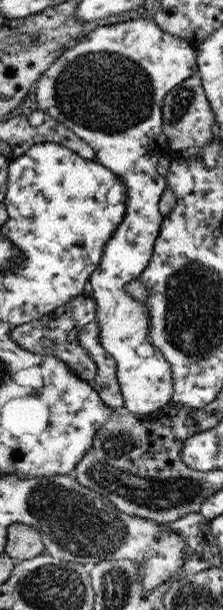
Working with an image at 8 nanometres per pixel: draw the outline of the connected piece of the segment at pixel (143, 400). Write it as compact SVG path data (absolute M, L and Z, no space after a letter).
M142 16L142 18L138 20L128 20L127 22L120 23L116 22L111 25L103 24L95 30L92 30L90 33L86 34L78 44L75 44L74 48L67 49L61 59L56 60L54 65L50 67L50 70L42 75L42 78L38 80L36 86L36 100L39 104L38 108L46 113L48 119L60 122L64 128L72 130L74 134L77 134L84 142L88 143L88 146L91 146L94 149L95 155L97 156L95 160L98 163L105 165L105 167L109 168L112 172L117 173L118 178L125 184L127 190L124 218L122 219L120 226L118 226L114 231L114 234L110 237L110 240L107 241L101 256L100 265L89 278L92 292L88 295L91 296L97 304L96 321L101 327L101 344L105 347L106 352L108 352L117 363L117 381L118 384L121 385L120 392L124 401L122 409L136 414L154 413L162 407L166 407L170 404L171 400L173 400L175 392L174 384L176 380L174 380L173 366L170 364L170 360L163 355L163 352L159 348L156 348L151 341L151 320L149 319L149 310L143 301L134 300L134 298L126 292L125 286L130 281L140 278L141 274L146 270L146 266L149 266L148 262L152 262L153 250L156 246L158 235L160 235L161 232L161 224L163 223L162 214L158 212L158 204L160 204L158 200L160 200L162 192L166 190L166 180L164 180L164 176L160 176L160 174L156 172L156 166L158 166L160 156L170 156L173 155L173 153L168 152L169 138L162 129L162 126L164 126L164 123L162 123L162 103L164 97L168 95L170 91L178 87L184 80L196 75L197 67L197 50L195 45L190 44L190 41L184 40L179 36L172 36L171 34L162 31L162 29L158 27L157 22L154 22L154 18L150 19Z

